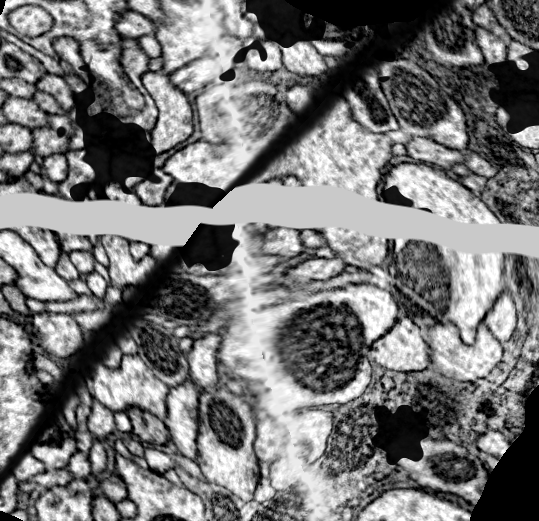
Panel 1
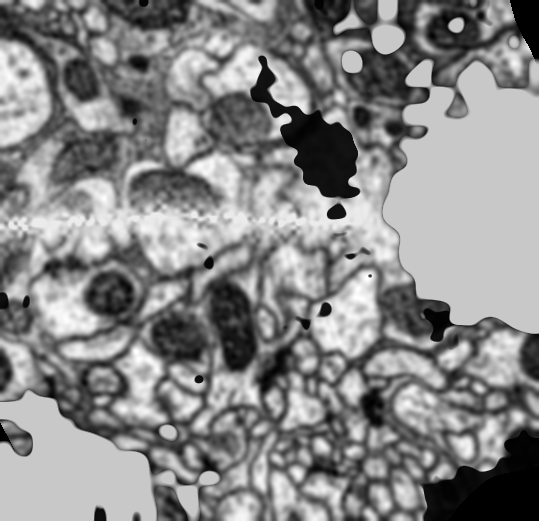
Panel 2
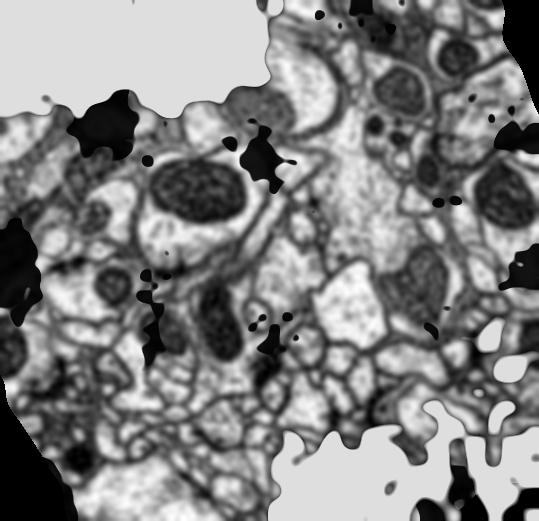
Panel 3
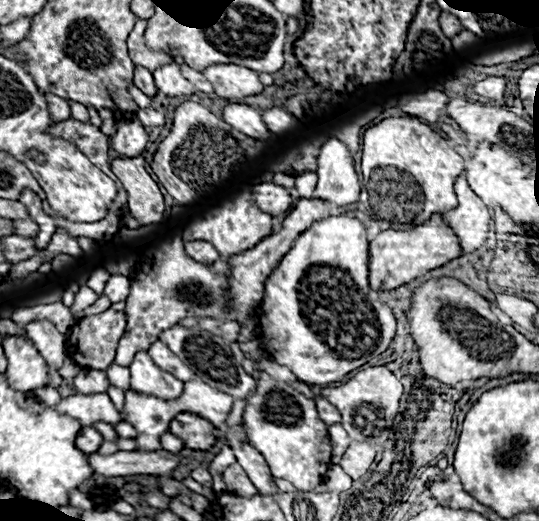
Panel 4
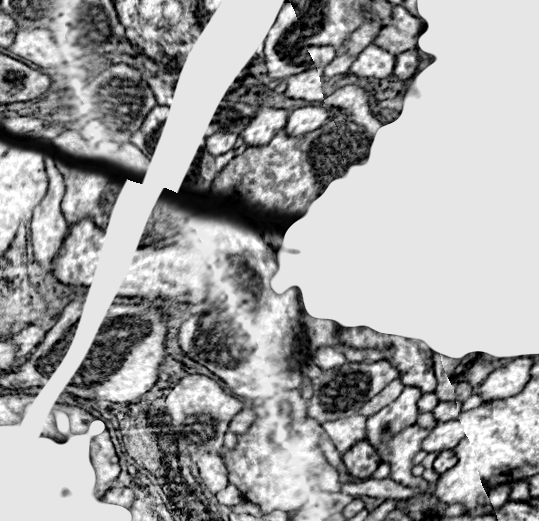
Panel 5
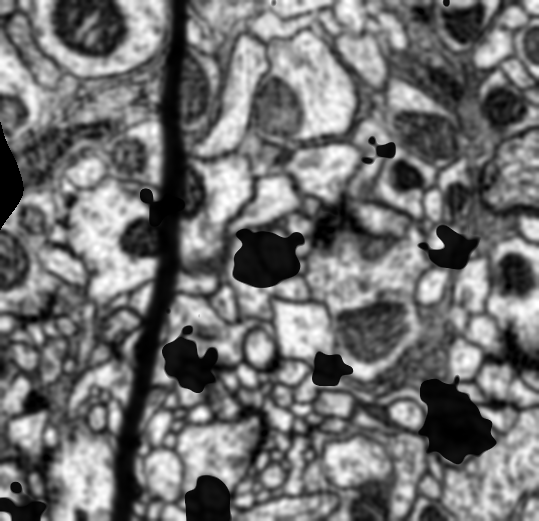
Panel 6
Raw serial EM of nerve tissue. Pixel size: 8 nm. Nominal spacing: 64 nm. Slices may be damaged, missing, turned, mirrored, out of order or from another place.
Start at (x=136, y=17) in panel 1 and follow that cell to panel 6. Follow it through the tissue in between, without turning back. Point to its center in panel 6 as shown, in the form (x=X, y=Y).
(x=429, y=489)

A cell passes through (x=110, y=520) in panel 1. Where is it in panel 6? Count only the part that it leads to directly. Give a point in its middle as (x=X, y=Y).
(x=27, y=358)

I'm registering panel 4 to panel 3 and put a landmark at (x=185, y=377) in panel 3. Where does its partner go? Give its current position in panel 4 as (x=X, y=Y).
(x=158, y=351)

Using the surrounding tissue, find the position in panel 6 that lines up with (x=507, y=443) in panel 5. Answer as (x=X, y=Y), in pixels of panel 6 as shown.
(x=83, y=490)

